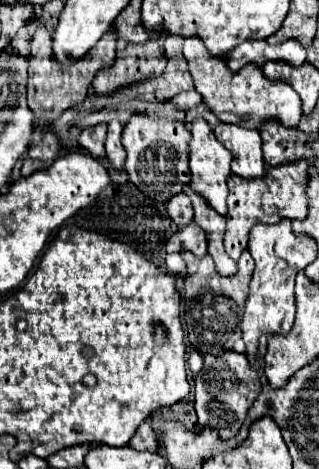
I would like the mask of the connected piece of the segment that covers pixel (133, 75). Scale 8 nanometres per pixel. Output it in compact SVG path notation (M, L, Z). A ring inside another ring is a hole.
M131 45L131 55L125 59L117 57L111 67L95 75L95 93L111 93L123 85L161 75L167 65L165 51L159 45Z

